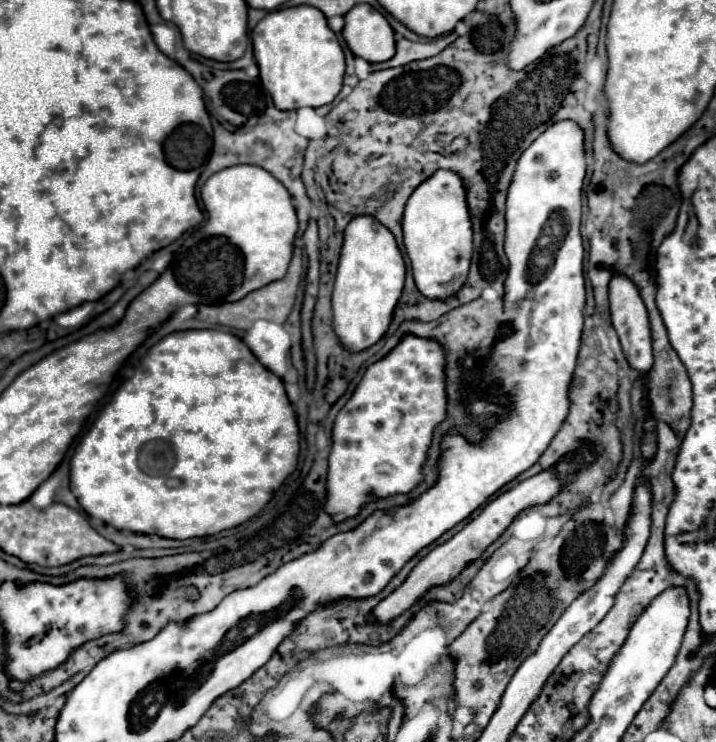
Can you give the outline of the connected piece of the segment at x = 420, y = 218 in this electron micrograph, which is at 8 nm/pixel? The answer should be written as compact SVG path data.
M436 170L436 174L426 178L406 202L402 228L418 290L426 298L456 294L466 282L472 258L472 222L460 174L454 170Z

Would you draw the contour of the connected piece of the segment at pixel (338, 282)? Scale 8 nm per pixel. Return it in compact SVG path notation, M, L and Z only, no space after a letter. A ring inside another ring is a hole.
M358 214L344 230L338 272L332 292L332 326L340 344L360 352L382 338L388 330L394 306L404 288L404 258L396 246L394 234L368 214Z

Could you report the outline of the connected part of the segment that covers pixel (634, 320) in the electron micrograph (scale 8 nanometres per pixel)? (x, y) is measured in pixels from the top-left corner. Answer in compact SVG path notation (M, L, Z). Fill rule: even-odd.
M612 270L612 280L610 280L610 314L612 314L612 326L618 332L622 350L630 366L638 372L648 372L652 368L652 338L650 338L650 322L646 314L646 306L640 298L640 292L636 290L636 284L630 278L624 278L624 274L616 274Z

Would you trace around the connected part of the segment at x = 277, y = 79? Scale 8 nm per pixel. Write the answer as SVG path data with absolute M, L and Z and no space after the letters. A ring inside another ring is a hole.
M294 6L268 12L252 30L254 58L260 68L260 82L270 92L278 110L330 104L344 78L344 52L336 34L328 28L326 16L312 6Z

